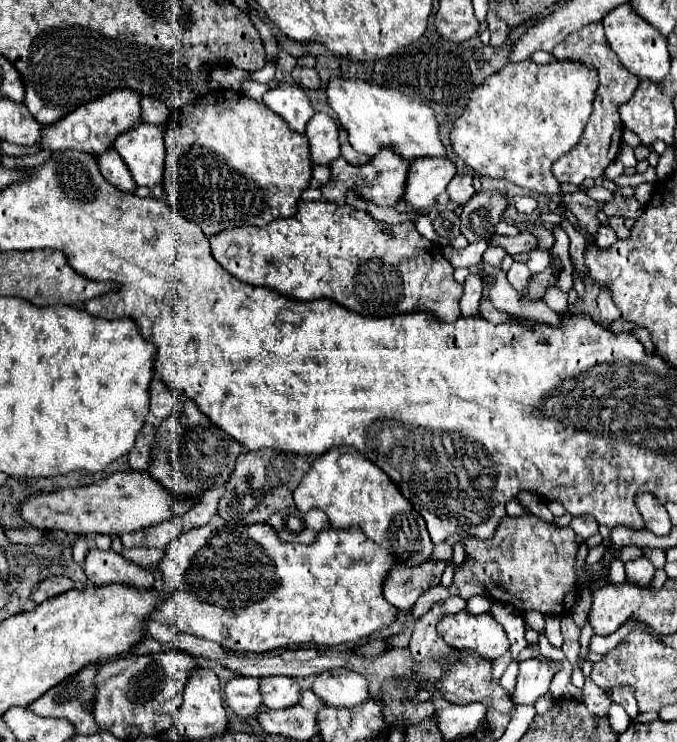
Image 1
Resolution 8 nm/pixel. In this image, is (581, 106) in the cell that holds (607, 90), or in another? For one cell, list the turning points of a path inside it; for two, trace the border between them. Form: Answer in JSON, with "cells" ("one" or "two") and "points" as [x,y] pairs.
{"cells":"two","points":[[577,63],[584,64],[584,66],[594,69],[595,73],[598,73],[598,87],[594,103],[592,104],[592,113],[576,146]]}

